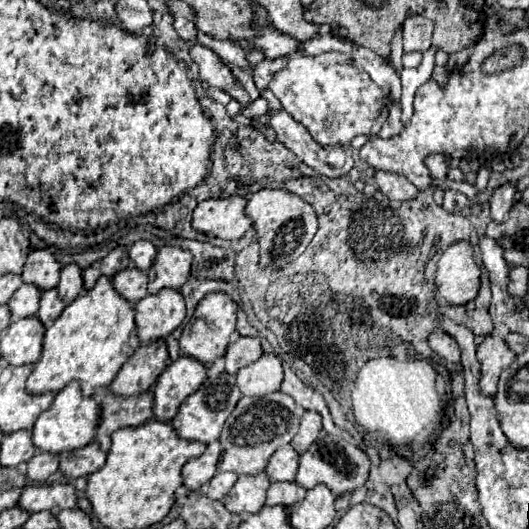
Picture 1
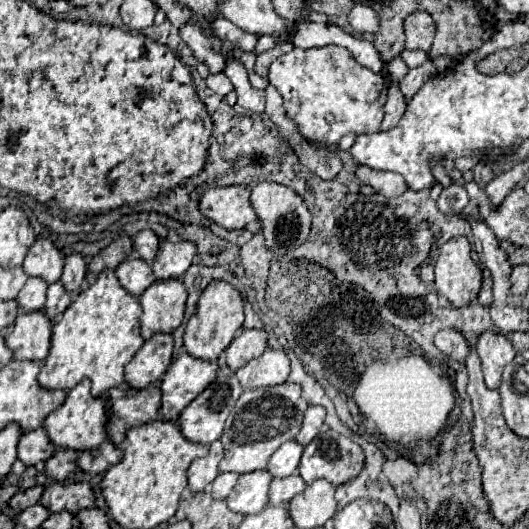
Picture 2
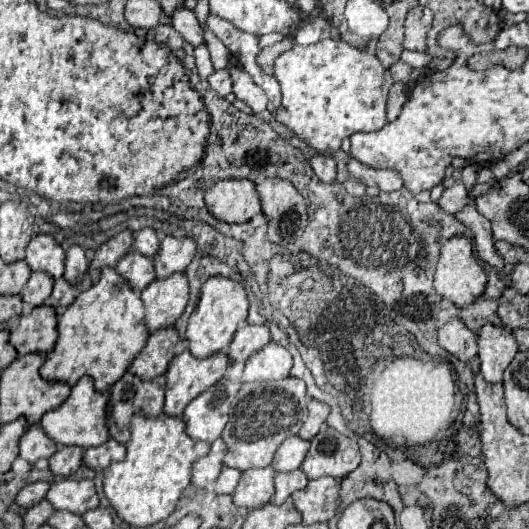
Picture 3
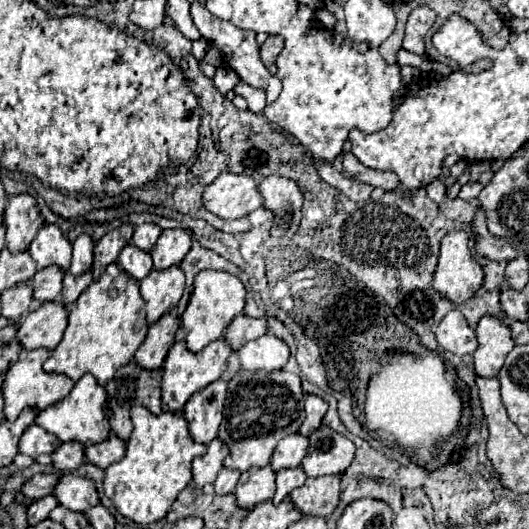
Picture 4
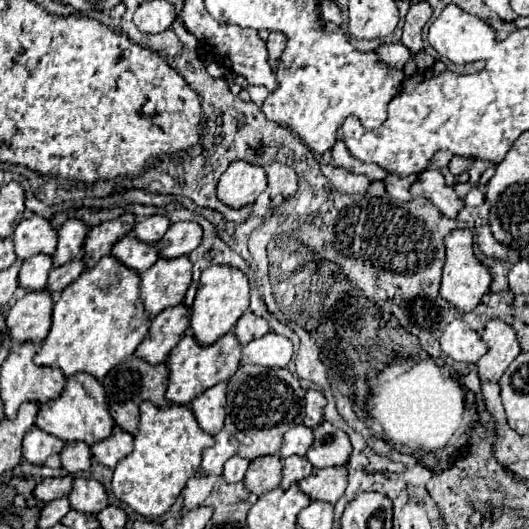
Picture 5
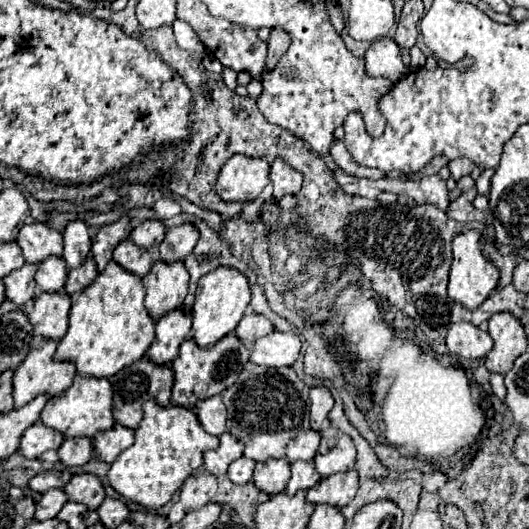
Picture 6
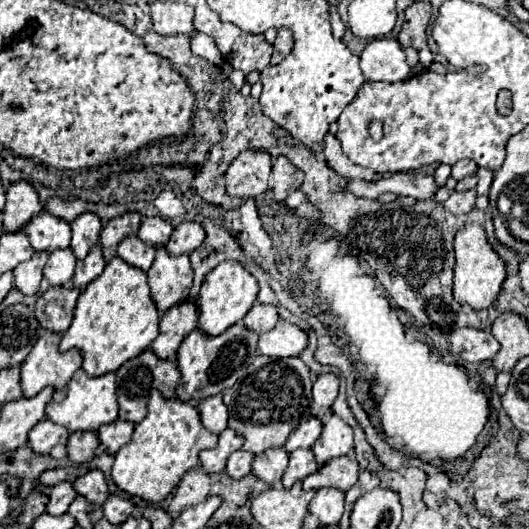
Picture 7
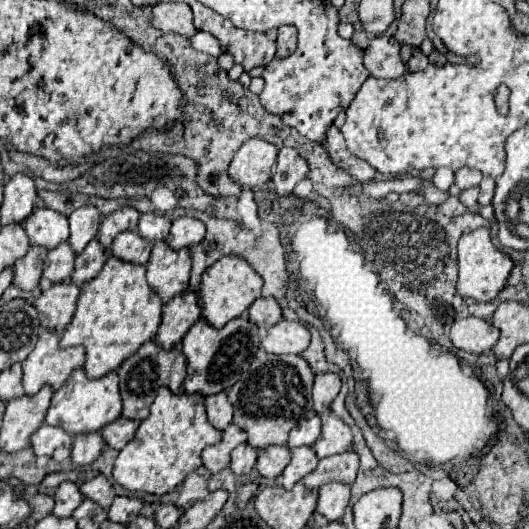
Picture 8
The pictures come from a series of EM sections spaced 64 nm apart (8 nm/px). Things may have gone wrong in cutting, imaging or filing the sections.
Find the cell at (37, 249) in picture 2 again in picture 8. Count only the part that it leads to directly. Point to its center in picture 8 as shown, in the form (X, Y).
(47, 227)

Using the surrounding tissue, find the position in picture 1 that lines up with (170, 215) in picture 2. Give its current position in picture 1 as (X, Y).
(167, 223)

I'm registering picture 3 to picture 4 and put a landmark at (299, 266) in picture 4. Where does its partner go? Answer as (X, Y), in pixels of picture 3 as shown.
(301, 266)

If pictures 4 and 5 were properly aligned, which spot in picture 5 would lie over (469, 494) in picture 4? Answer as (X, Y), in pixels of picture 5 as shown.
(465, 493)

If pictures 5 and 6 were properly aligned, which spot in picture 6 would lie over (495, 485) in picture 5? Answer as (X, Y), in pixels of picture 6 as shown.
(505, 485)

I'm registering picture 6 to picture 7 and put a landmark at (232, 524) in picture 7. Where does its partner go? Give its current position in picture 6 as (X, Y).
(238, 526)

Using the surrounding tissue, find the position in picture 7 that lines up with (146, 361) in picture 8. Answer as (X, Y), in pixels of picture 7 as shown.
(146, 363)

